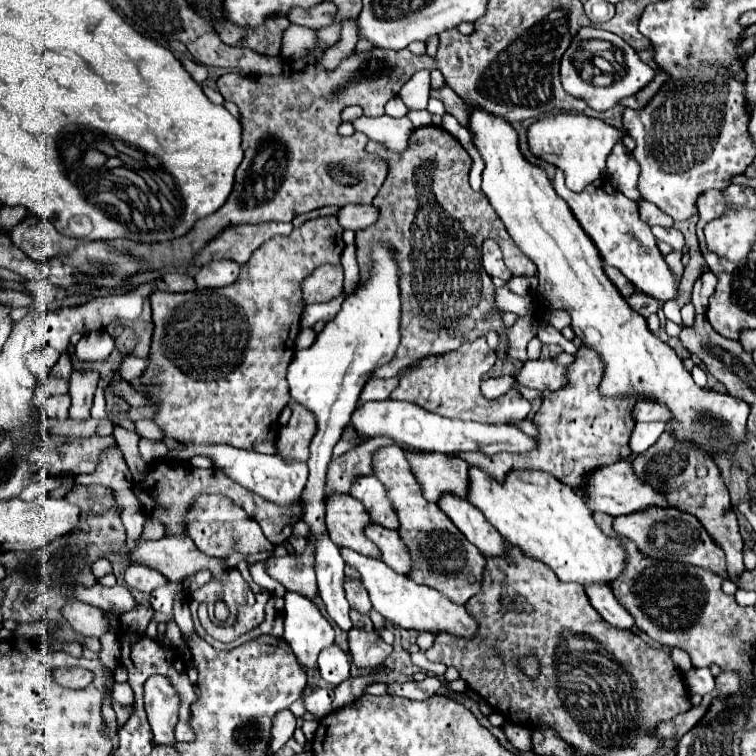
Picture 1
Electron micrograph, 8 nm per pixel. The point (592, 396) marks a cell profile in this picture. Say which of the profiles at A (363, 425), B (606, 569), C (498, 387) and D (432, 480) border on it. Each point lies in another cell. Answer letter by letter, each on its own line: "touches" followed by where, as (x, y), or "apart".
A: touches (502, 451)
B: touches (521, 468)
C: apart
D: touches (463, 459)

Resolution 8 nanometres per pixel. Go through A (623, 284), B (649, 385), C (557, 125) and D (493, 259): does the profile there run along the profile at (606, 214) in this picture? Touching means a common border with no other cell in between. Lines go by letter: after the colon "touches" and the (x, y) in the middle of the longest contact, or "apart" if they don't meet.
A: touches (622, 274)
B: touches (578, 222)
C: touches (570, 188)
D: apart

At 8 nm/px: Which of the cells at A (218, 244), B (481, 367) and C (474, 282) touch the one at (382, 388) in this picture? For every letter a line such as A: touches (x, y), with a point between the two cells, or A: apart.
A: apart
B: touches (397, 386)
C: touches (386, 377)

